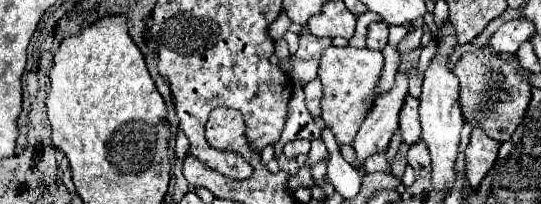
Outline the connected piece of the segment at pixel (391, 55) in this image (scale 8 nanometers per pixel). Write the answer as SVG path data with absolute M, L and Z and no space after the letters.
M387 45L383 49L383 55L385 55L385 67L383 67L383 73L381 73L381 85L377 89L377 95L381 95L383 91L387 91L393 85L395 73L399 71L399 59L401 59L401 55L397 53L397 49L393 45Z

